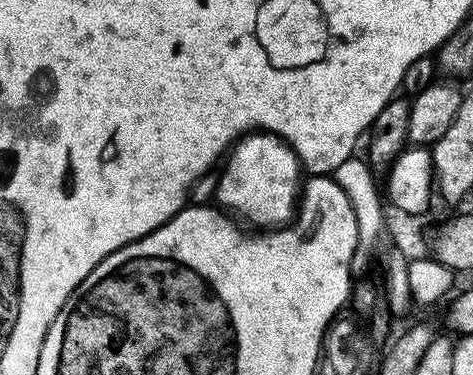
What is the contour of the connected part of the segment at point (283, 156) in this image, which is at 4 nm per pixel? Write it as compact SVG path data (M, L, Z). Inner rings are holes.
M248 134L230 149L226 160L227 165L215 188L218 207L234 214L240 221L248 220L259 230L290 225L301 196L301 165L294 150L277 136Z

